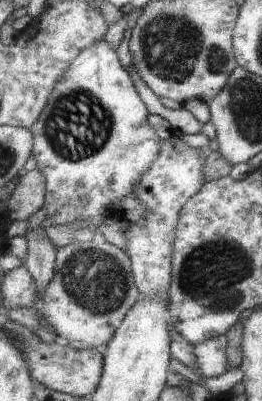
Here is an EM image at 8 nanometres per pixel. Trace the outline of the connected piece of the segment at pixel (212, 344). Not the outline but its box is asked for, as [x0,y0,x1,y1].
[194,336,228,379]

